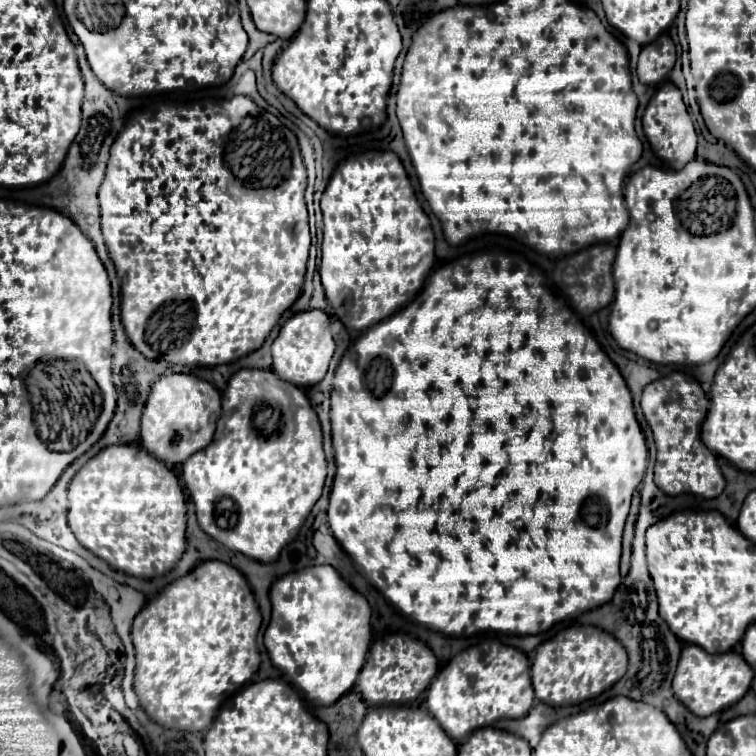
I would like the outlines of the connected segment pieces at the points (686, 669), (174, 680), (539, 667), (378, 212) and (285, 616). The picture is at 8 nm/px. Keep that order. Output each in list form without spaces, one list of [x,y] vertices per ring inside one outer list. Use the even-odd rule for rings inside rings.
[[[685,645],[673,677],[673,693],[691,713],[707,717],[737,703],[747,693],[751,681],[753,669],[745,663],[745,659],[739,653],[727,651],[709,655],[705,649],[697,645]]]
[[[203,561],[145,604],[141,591],[119,585],[89,565],[83,571],[111,607],[115,631],[125,645],[125,669],[135,669],[135,691],[145,709],[137,711],[137,717],[143,727],[159,723],[169,729],[209,729],[223,697],[237,693],[261,663],[255,643],[261,613],[247,579],[223,561]]]
[[[577,625],[565,627],[535,649],[531,681],[539,701],[547,705],[567,705],[597,697],[613,683],[617,683],[625,675],[625,671],[627,651],[611,633],[595,625]]]
[[[367,151],[337,165],[321,197],[323,259],[319,267],[327,301],[347,329],[367,329],[413,301],[435,261],[431,221],[419,205],[409,177],[393,151]]]
[[[331,565],[307,567],[277,579],[271,587],[271,623],[265,647],[273,665],[315,705],[333,705],[351,690],[371,643],[371,607]]]

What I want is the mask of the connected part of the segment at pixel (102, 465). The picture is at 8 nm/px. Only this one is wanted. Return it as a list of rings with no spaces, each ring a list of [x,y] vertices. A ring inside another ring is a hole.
[[[139,443],[111,445],[89,459],[69,485],[69,527],[77,541],[107,561],[113,569],[133,577],[159,577],[169,573],[185,553],[187,507],[179,479],[165,463],[151,457]]]

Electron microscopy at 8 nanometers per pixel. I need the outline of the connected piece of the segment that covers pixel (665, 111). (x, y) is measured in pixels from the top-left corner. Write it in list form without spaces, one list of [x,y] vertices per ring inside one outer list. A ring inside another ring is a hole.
[[[663,83],[663,87],[657,91],[657,95],[649,101],[645,115],[643,115],[643,131],[655,151],[657,157],[665,159],[673,169],[685,167],[685,163],[695,159],[695,147],[697,147],[697,133],[693,127],[693,121],[687,113],[687,107],[683,103],[681,91],[673,83]]]

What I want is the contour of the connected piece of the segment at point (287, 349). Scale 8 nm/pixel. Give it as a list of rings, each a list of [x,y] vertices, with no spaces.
[[[319,309],[295,313],[281,327],[277,339],[271,345],[271,353],[273,353],[273,371],[281,379],[299,387],[311,387],[319,383],[325,377],[329,361],[335,353],[335,341],[329,329],[329,315]]]

